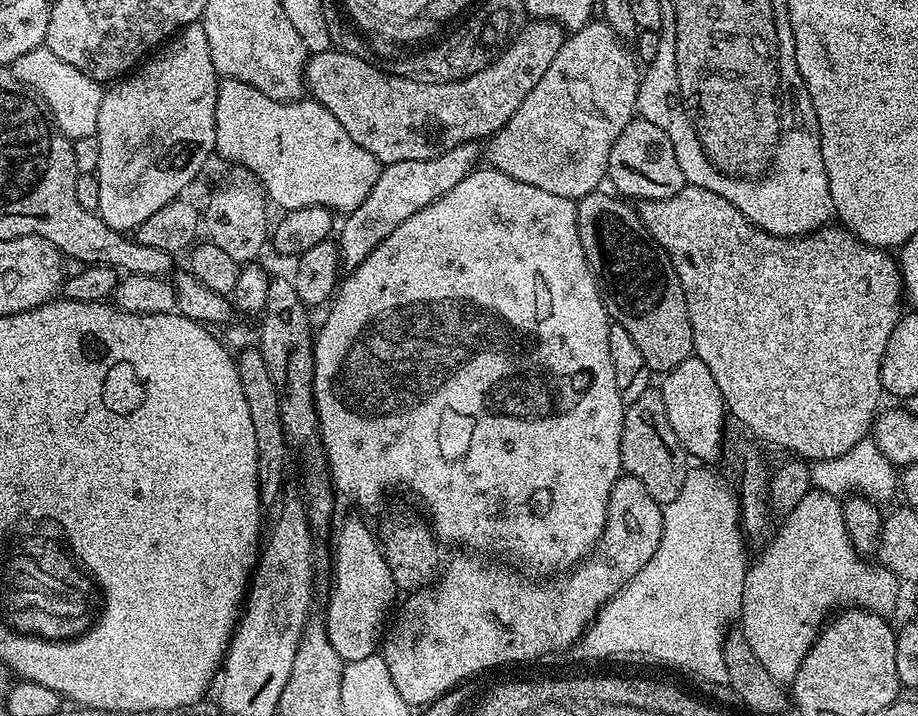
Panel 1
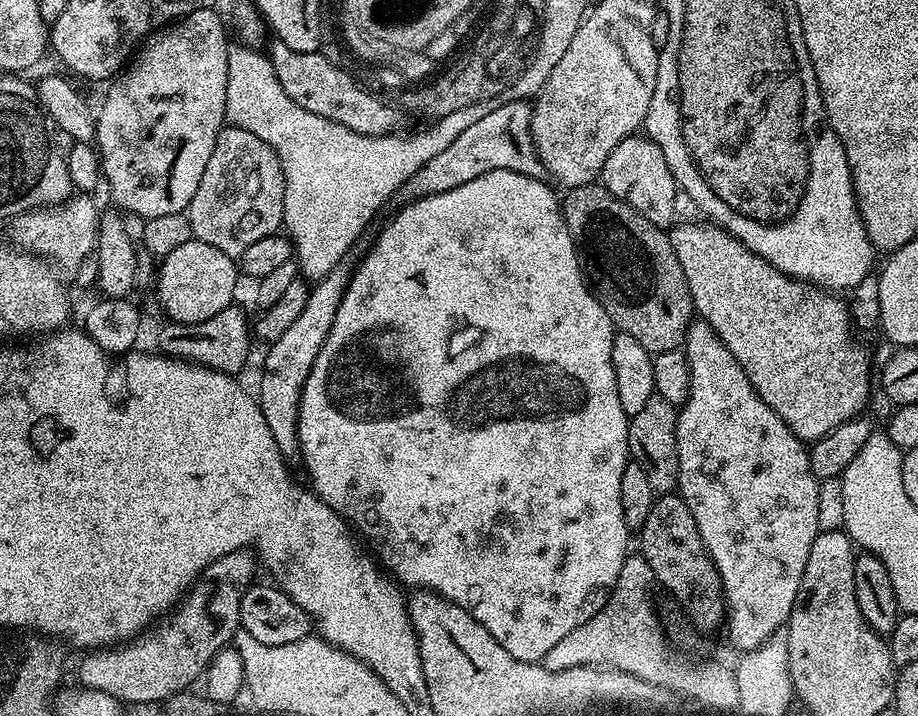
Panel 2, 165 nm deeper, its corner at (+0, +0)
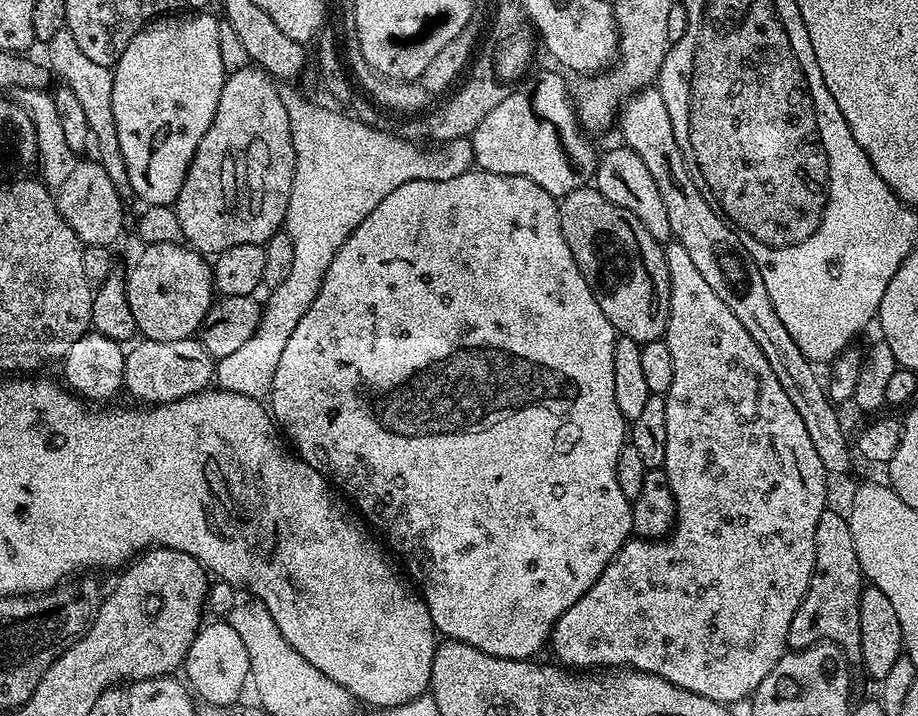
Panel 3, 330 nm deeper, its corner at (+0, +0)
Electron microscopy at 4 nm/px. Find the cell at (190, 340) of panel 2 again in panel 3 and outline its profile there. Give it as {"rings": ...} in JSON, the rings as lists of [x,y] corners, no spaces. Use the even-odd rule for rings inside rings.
{"rings":[[[196,338],[178,342],[141,339],[133,343],[131,348],[124,357],[122,388],[125,393],[128,391],[136,399],[133,401],[143,402],[148,406],[168,404],[172,400],[185,400],[187,396],[205,391],[213,383],[216,375],[217,361],[212,359],[206,346],[202,346]]]}

